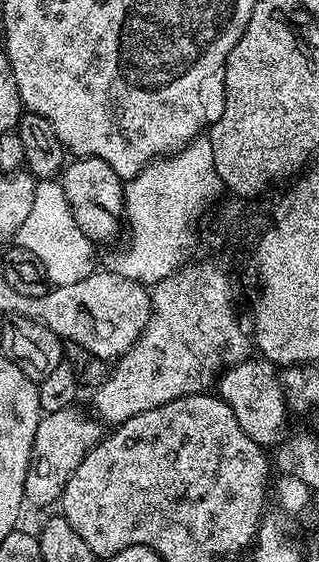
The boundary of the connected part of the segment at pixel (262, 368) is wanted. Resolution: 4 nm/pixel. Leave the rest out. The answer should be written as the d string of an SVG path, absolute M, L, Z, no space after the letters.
M249 360L229 366L218 379L219 397L223 398L226 404L230 404L230 412L238 416L242 432L246 432L250 440L265 448L273 447L281 441L289 429L288 418L290 422L288 403L284 401L284 387L277 373L276 376L274 373L276 372L269 363L263 360Z

